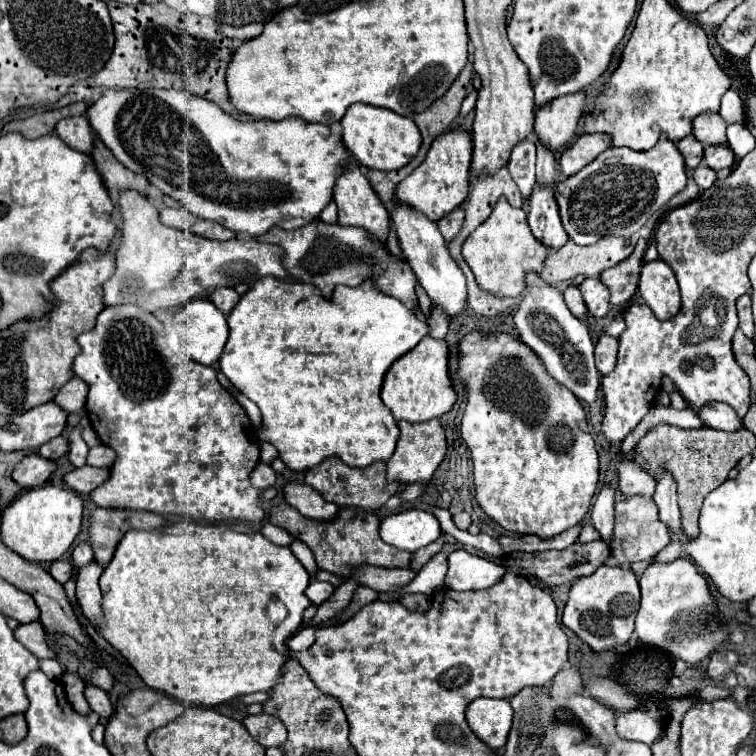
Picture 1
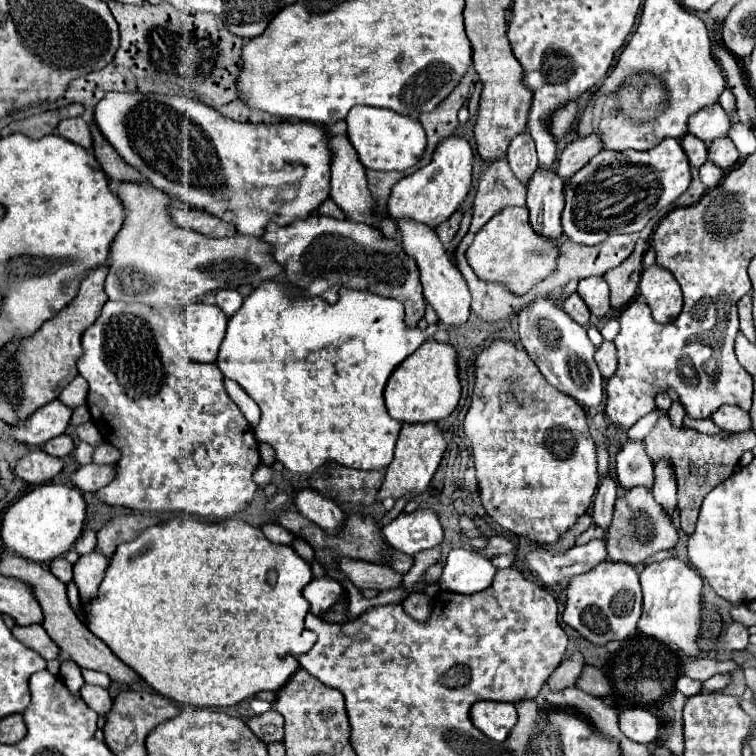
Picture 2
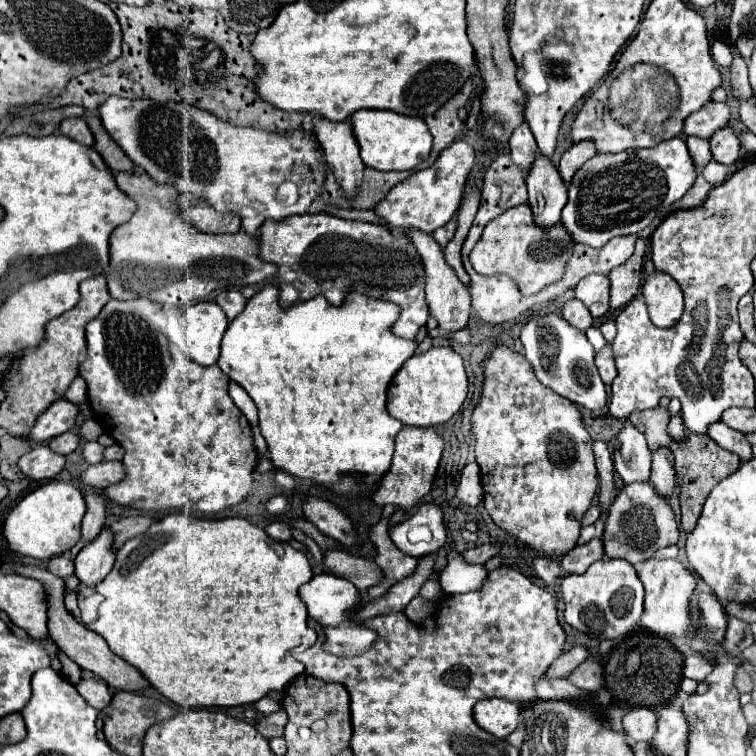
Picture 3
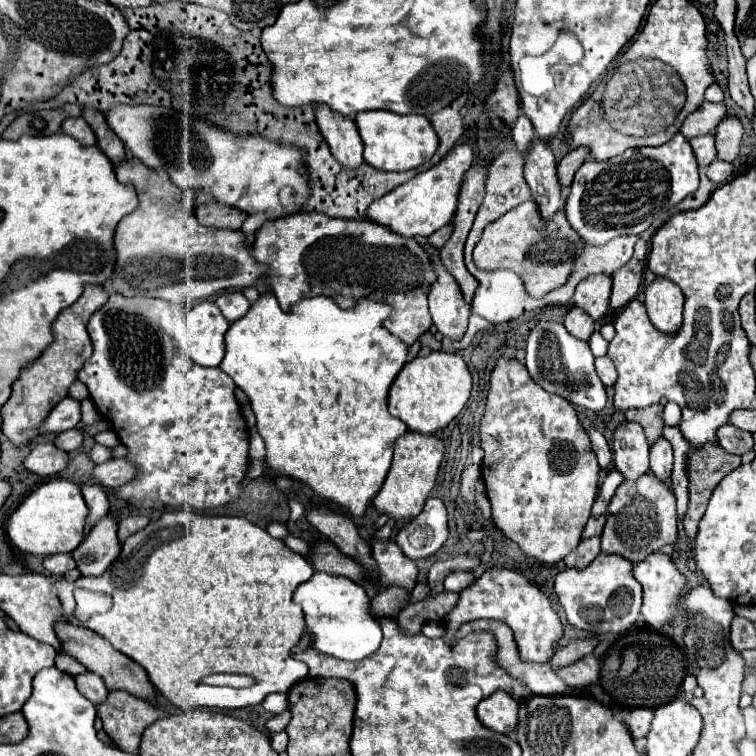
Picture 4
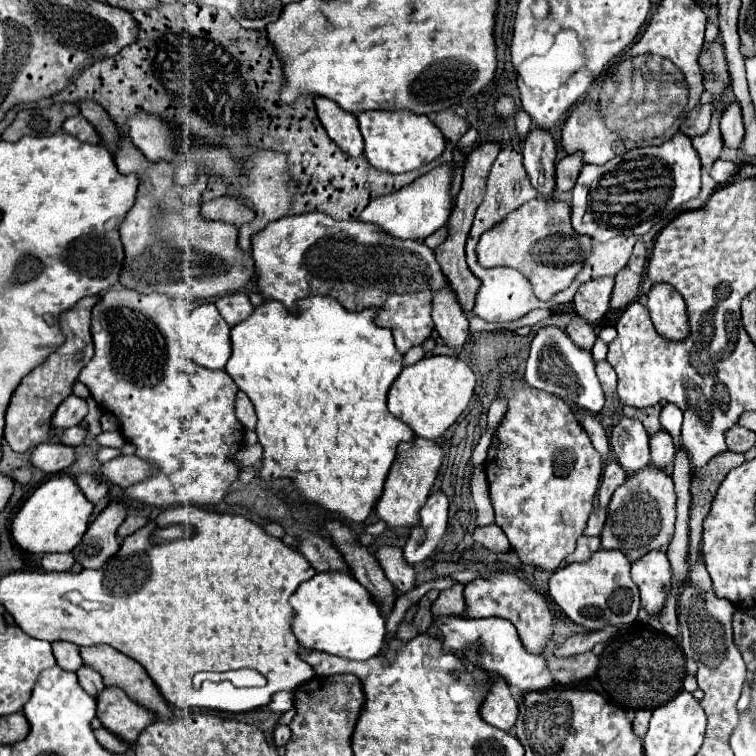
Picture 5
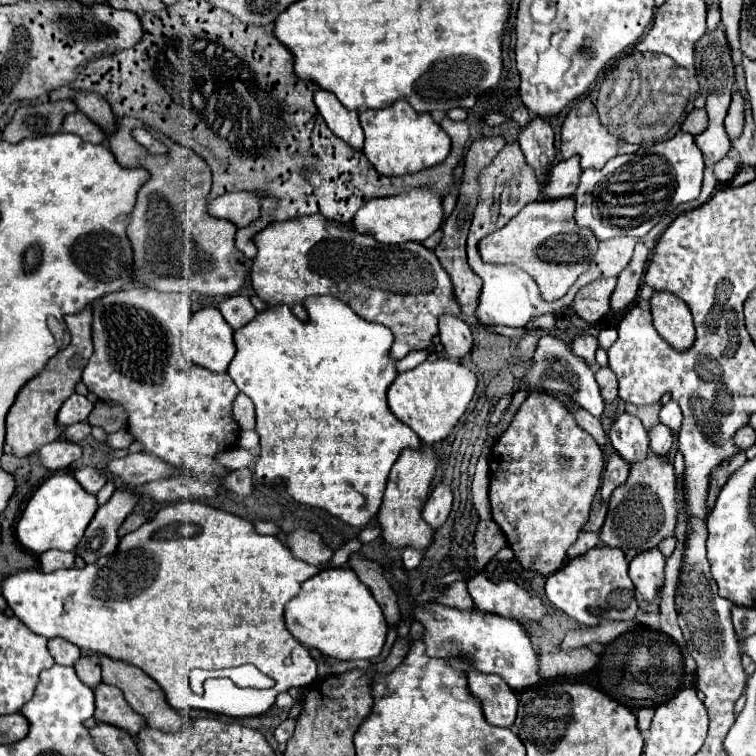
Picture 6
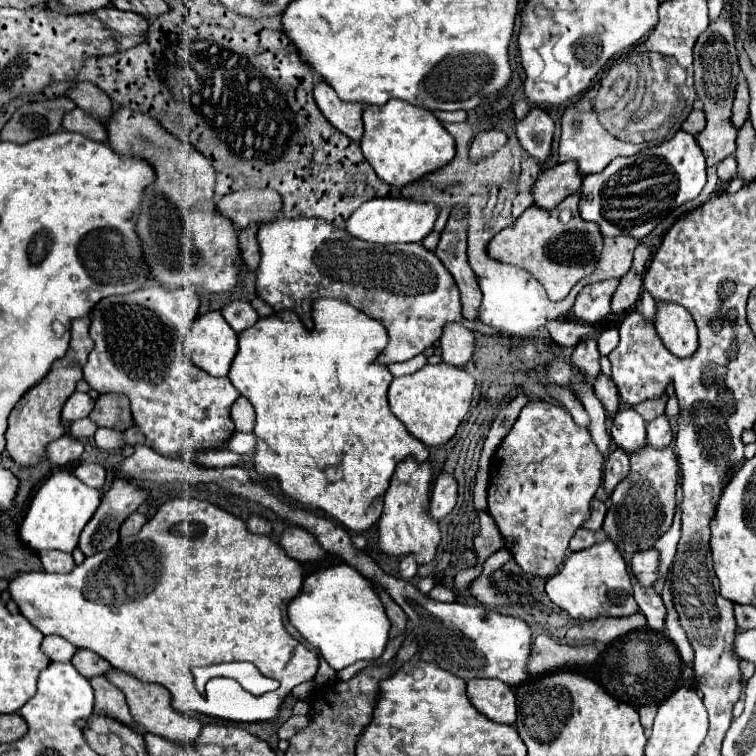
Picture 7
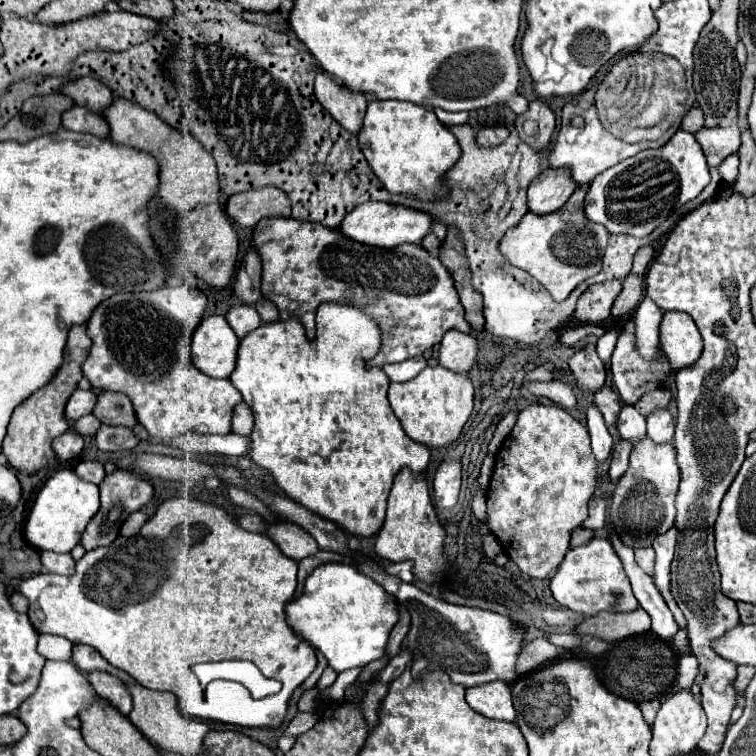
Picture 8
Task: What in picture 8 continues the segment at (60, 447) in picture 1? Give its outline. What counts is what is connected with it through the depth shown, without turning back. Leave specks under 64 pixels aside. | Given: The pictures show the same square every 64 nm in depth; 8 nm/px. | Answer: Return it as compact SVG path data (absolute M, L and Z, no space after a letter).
M86 414L84 418L78 418L76 420L76 432L82 434L82 436L94 436L96 430L102 426L102 422L94 416L94 414Z

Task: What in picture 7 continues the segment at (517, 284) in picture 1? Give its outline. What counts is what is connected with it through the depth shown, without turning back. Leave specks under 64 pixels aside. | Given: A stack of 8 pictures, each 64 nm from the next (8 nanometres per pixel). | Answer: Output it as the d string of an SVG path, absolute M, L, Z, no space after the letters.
M580 192L570 194L554 210L540 210L538 206L530 206L524 216L520 216L512 226L504 228L490 240L488 254L494 260L528 270L546 288L550 300L558 302L566 298L578 280L590 276L596 270L604 244L600 228L580 220L578 202Z

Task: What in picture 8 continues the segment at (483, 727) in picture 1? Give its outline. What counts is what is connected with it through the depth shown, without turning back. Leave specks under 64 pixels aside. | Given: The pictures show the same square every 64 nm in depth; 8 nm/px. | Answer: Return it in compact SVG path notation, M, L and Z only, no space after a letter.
M488 682L466 688L466 702L470 704L472 710L484 714L486 718L496 718L506 722L514 722L516 718L510 686L504 682Z

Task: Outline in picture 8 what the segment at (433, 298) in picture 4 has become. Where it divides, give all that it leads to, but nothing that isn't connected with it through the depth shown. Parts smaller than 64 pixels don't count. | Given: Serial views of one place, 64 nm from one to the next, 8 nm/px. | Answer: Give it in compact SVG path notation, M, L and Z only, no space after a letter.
M450 330L444 336L438 356L440 366L458 374L466 374L476 364L476 360L478 360L478 344L474 336L462 334L458 330Z

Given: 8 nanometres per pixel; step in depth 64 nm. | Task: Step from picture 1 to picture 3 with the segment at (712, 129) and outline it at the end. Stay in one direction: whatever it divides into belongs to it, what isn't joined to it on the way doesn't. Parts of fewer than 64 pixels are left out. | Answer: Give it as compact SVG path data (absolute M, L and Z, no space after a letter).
M708 102L684 120L684 134L698 138L712 138L712 134L724 128L730 120L730 110L724 102Z

